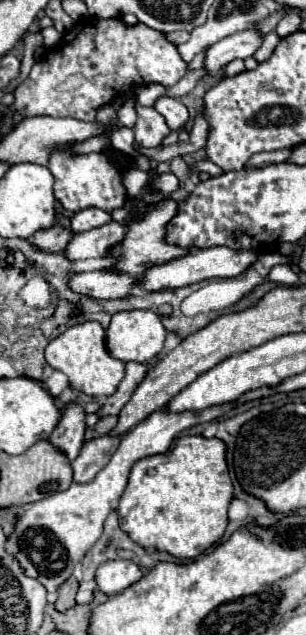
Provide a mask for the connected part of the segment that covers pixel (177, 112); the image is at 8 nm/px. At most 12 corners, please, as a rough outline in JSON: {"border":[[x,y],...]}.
{"border":[[160,96],[154,108],[172,130],[188,122],[188,110],[176,98]]}

